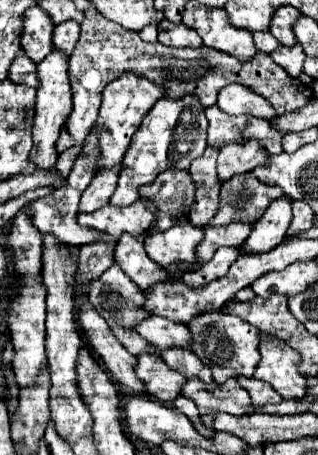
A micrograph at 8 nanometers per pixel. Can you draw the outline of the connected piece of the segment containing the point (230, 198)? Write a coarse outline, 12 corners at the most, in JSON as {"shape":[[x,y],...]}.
{"shape":[[252,173],[220,187],[220,207],[210,225],[258,221],[278,185]]}

